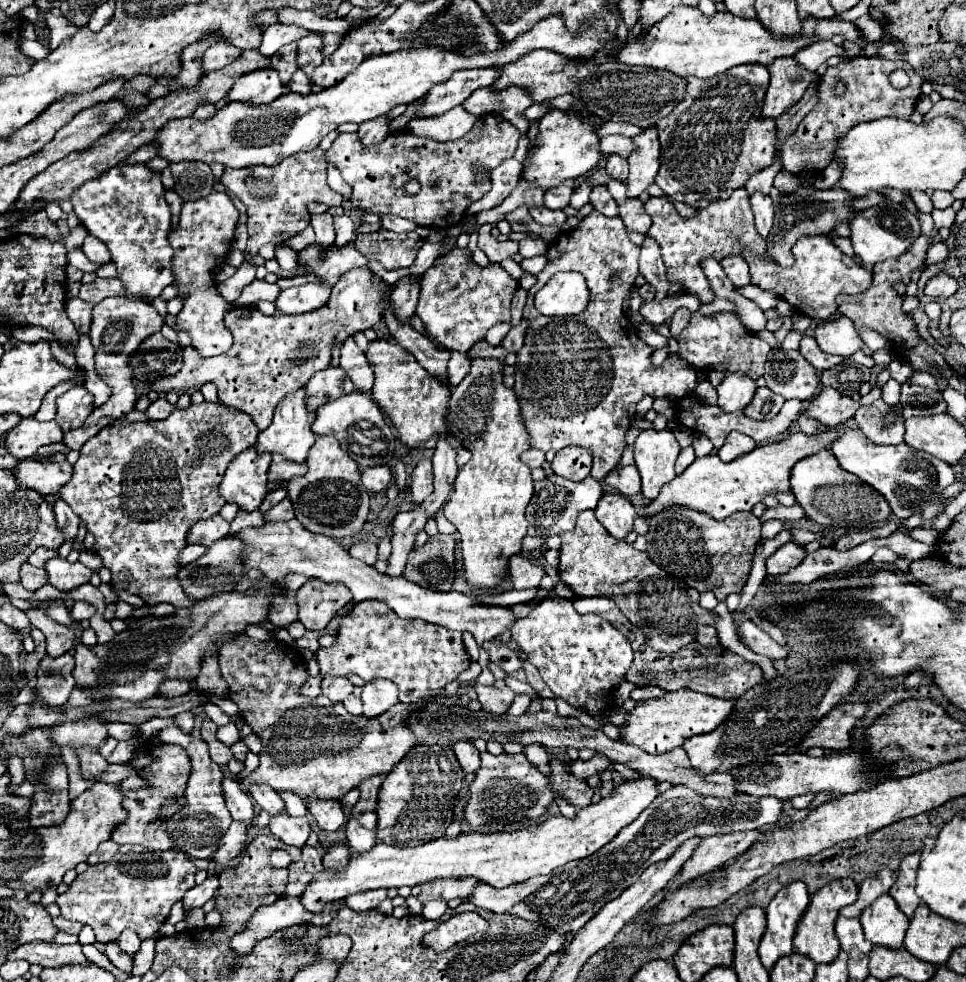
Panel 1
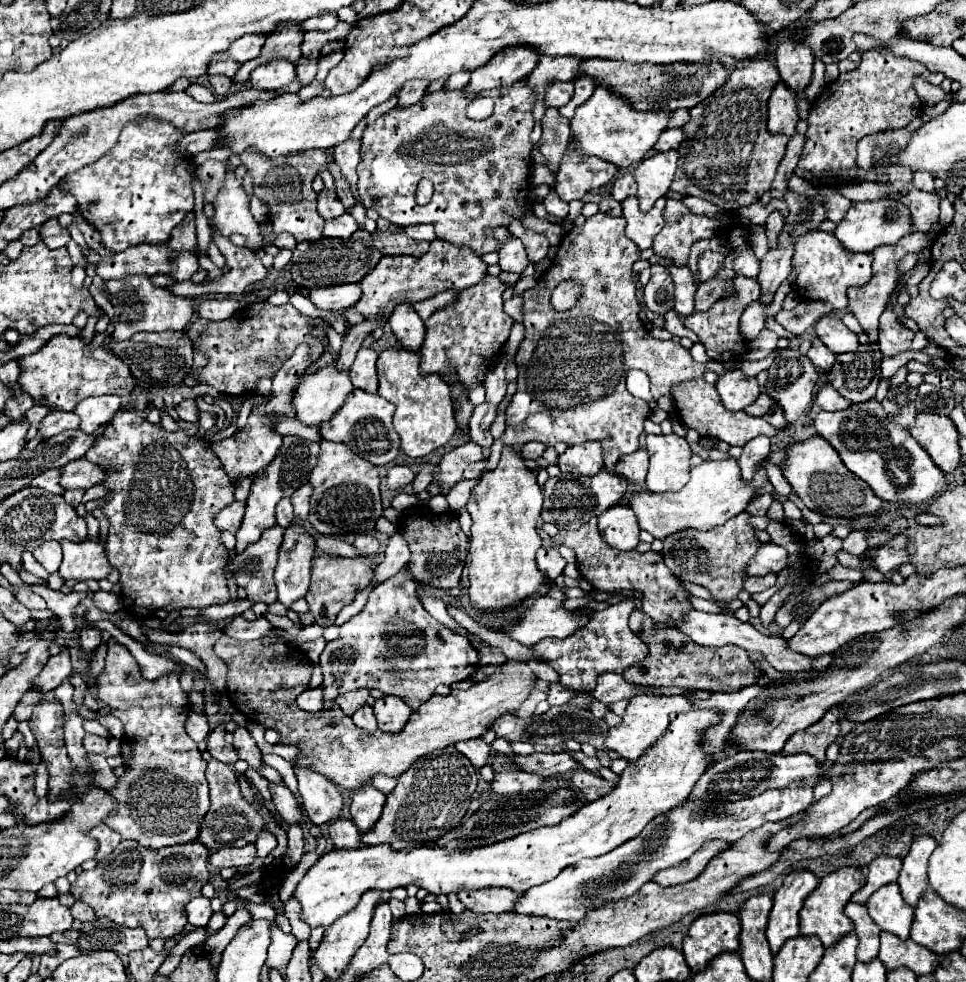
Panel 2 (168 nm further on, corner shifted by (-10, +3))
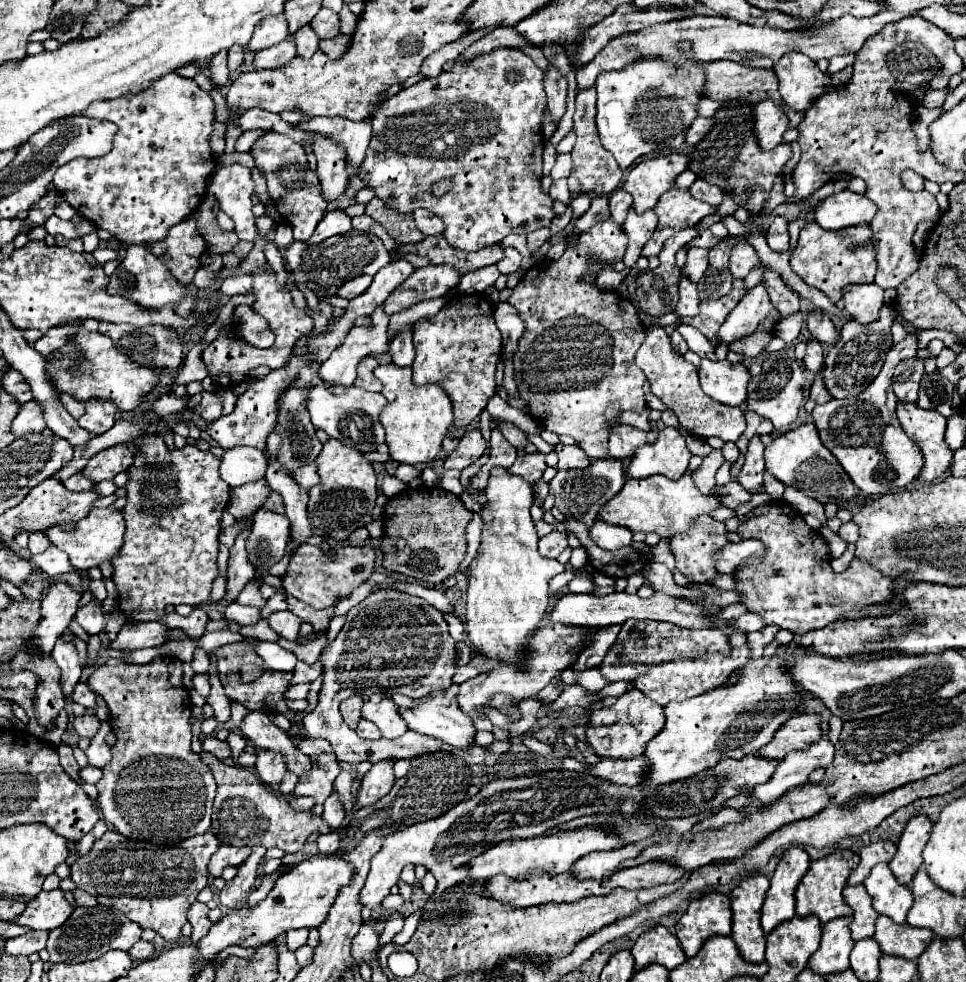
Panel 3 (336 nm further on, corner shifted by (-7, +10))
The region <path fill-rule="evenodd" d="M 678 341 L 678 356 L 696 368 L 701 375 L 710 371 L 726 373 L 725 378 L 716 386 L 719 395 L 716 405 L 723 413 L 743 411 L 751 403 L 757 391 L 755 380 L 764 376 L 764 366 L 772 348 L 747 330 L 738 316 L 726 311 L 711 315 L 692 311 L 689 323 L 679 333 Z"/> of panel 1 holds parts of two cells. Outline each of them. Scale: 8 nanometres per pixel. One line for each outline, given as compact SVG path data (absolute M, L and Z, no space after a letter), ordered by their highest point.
M692 311L689 323L679 333L678 341L678 356L696 368L701 375L710 371L743 372L754 381L764 376L764 366L772 349L767 342L760 340L760 337L747 330L738 320L738 316L726 311L711 315Z
M743 372L726 373L725 378L716 386L718 396L717 406L723 413L731 413L743 411L743 408L748 406L755 396L757 384L752 378L748 378Z

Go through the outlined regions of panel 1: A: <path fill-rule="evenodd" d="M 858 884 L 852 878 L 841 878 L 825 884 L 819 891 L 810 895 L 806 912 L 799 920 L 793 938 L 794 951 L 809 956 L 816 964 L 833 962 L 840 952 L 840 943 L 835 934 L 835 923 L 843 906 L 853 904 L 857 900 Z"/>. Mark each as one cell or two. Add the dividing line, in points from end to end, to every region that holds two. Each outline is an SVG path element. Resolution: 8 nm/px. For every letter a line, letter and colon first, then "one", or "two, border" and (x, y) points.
A: one

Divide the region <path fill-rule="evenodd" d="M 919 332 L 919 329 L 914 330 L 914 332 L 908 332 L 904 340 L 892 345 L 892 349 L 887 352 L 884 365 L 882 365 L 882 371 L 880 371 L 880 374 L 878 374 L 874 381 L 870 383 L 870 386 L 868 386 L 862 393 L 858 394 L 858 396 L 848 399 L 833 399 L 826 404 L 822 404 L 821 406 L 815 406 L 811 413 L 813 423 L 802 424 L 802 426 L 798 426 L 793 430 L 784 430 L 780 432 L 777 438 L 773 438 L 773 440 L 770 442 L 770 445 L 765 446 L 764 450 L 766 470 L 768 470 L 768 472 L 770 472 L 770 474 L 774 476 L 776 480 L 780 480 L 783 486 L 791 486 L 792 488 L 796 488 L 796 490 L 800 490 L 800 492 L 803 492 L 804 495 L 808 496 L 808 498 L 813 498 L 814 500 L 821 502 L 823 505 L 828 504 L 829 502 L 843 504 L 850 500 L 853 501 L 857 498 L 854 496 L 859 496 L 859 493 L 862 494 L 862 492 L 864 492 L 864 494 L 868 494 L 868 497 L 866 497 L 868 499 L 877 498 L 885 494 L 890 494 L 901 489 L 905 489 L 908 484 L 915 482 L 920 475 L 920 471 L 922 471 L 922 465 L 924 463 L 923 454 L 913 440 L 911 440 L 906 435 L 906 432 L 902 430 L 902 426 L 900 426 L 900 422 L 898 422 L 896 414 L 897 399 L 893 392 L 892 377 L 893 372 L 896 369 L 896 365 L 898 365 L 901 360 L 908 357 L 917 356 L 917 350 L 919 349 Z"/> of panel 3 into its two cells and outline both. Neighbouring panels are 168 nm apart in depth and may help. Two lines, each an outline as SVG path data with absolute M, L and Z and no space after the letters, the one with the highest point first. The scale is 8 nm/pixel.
M919 329L908 332L904 340L892 345L882 371L862 393L855 398L830 400L815 406L811 413L822 445L836 457L858 493L868 494L868 499L905 489L922 471L923 454L898 422L892 382L896 365L905 358L917 356L919 332Z
M814 423L802 424L793 430L780 432L777 438L773 438L769 446L764 450L765 468L776 480L780 480L783 486L791 486L800 490L808 498L821 502L823 505L831 503L845 503L856 500L859 496L856 486L850 480L848 474L839 466L838 460L822 445L818 430Z

